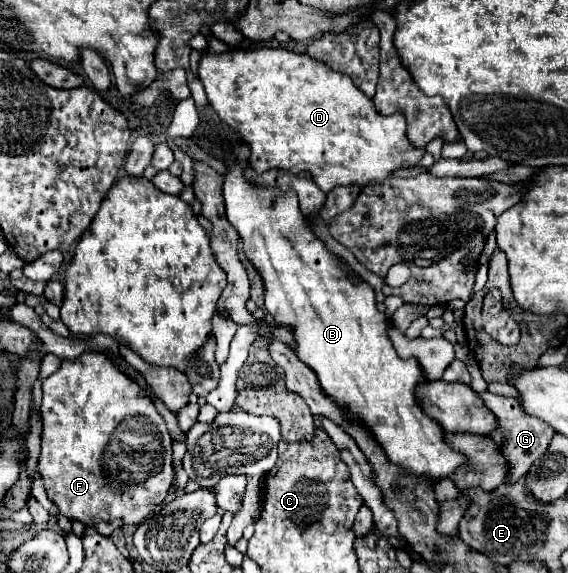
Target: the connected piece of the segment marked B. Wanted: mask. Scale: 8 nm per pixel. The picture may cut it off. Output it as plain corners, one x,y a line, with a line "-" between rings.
239,144
235,150
235,164
227,170
223,178
223,198
227,208
227,220
235,226
243,240
243,250
247,258
255,264
265,282
265,308
275,324
293,328
297,350
295,354
303,360
323,384
323,390
329,398
345,408
349,416
363,420
367,428
371,428
377,442
383,446
387,458
391,462
401,464
405,472
413,472
419,476
427,476
429,480
437,480
443,476
451,476
461,464
463,456
453,452
445,440
443,430
435,420
431,420
419,408
413,390
421,384
423,372
421,366
411,360
401,360
387,336
387,318
375,308
375,292
367,282
351,284
345,276
343,268
345,260
335,256
325,248
325,244
315,238
311,232
307,218
299,210
299,200
295,192
281,192
277,188
261,188
247,184
243,172
247,170
247,146

